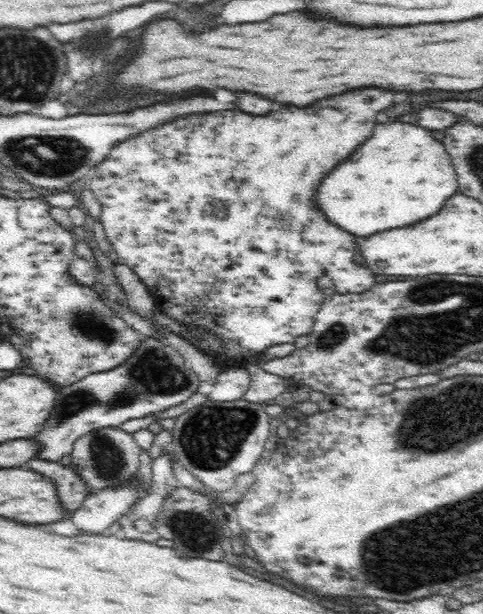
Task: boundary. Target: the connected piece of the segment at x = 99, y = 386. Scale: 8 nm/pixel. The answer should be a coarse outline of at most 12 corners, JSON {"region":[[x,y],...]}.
{"region":[[158,340],[58,386],[29,438],[65,461],[100,428],[186,402],[200,378]]}

